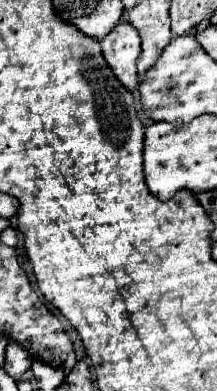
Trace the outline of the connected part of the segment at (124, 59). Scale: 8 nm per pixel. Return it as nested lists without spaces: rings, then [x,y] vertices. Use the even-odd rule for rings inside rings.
[[[120,22],[108,36],[100,40],[102,44],[102,56],[114,76],[130,90],[134,92],[138,86],[138,74],[136,74],[136,58],[140,54],[140,38],[138,32],[128,24]]]

